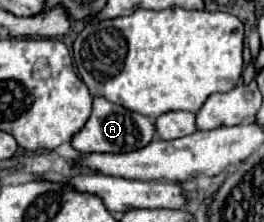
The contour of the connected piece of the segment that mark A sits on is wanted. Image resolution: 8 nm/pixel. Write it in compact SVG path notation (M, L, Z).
M94 97L94 109L80 133L72 137L72 147L84 155L90 153L130 153L150 145L156 135L156 127L150 117L124 109L122 105L114 105L104 97Z

